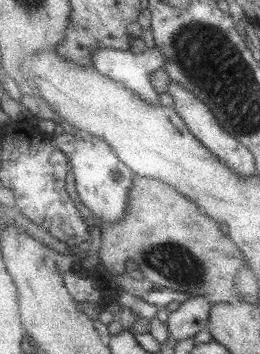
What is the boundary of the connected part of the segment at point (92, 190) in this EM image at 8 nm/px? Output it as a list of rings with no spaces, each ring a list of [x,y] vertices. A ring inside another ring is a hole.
[[[67,132],[54,138],[54,144],[71,162],[71,167],[76,181],[78,195],[95,217],[102,219],[99,224],[116,222],[122,218],[128,202],[128,193],[132,186],[133,173],[115,153],[115,150],[100,137],[91,134],[77,133],[71,135]]]

